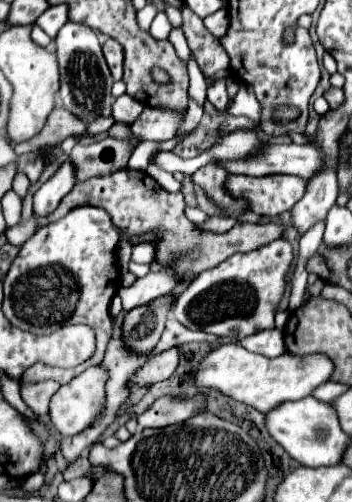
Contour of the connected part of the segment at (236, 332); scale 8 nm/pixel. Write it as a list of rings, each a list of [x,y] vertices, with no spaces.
[[[286,239],[272,241],[250,253],[236,253],[218,267],[194,277],[178,295],[172,315],[188,329],[200,329],[236,341],[264,329],[274,329],[274,315],[284,297],[292,261],[292,245]]]

